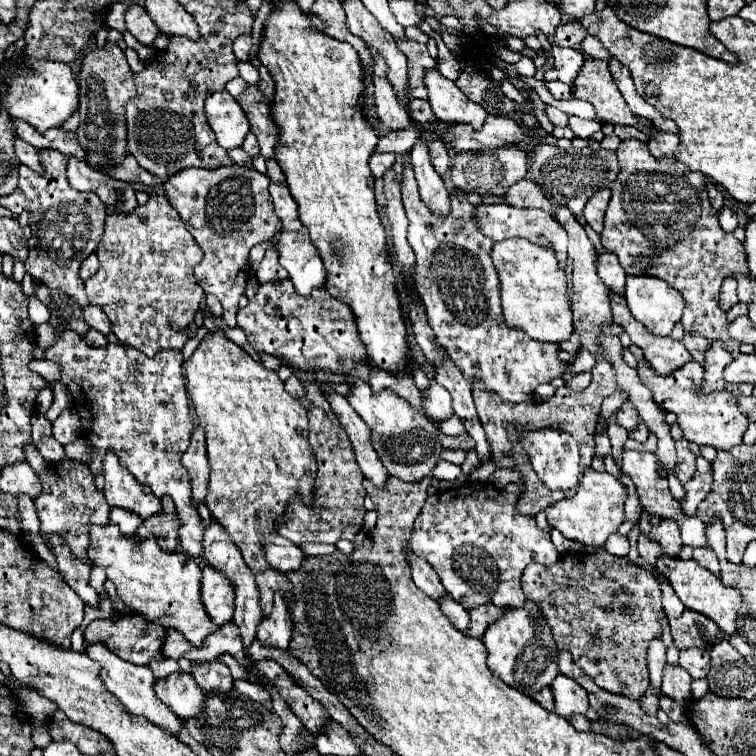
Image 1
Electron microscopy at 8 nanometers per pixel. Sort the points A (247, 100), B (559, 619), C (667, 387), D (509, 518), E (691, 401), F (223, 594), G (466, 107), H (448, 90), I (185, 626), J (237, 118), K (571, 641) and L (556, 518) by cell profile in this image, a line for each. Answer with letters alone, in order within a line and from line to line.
A
B K
C E
D
F
G H
I
J
L

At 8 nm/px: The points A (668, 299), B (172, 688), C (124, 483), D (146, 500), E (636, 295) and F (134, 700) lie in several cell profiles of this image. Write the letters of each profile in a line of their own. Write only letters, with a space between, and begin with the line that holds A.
A E
B
C D
F

